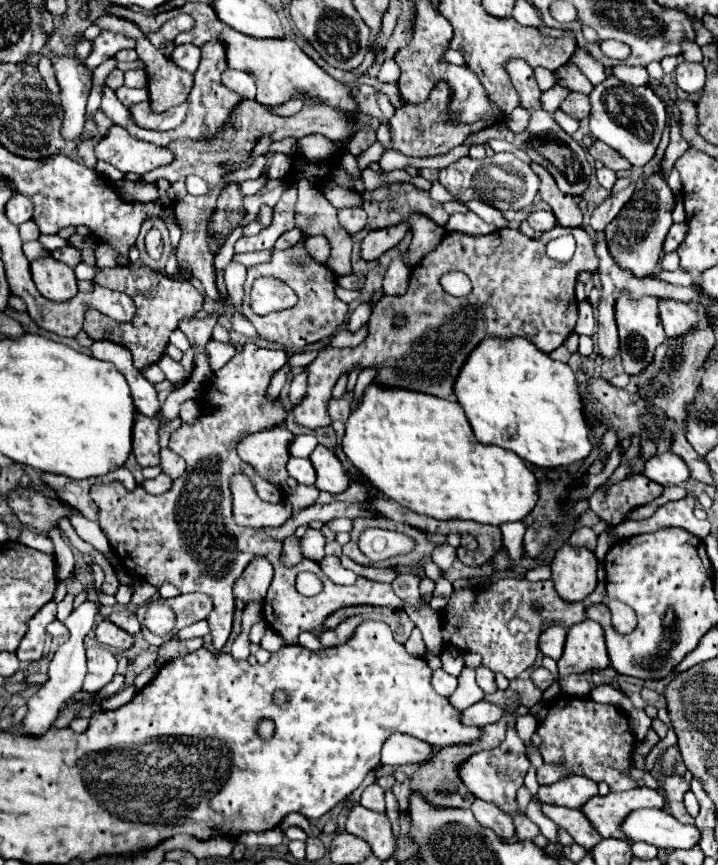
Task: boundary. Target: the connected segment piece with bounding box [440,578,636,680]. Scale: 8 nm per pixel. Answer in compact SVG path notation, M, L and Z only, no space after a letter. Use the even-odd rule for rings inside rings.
M502 578L494 580L490 586L470 586L454 590L442 614L442 644L454 646L462 652L480 654L486 668L492 672L504 674L508 680L518 678L526 668L530 668L536 660L538 652L538 636L550 628L552 624L562 622L564 628L570 628L578 622L586 620L584 610L594 604L606 604L612 610L614 626L622 634L630 634L636 626L636 614L630 606L610 600L606 596L604 584L598 584L594 594L580 602L578 606L570 606L562 602L558 594L554 594L554 584L546 582L530 582L526 578ZM534 604L542 604L542 612L534 610Z

